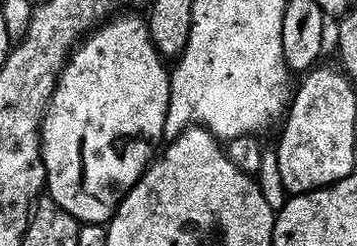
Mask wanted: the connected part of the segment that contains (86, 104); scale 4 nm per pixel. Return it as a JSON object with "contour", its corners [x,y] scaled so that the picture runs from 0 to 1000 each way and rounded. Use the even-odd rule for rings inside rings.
{"contour":[[[381,65],[364,69],[361,81],[325,77],[336,73],[314,73],[283,93],[190,232],[190,256],[168,289],[168,329],[157,337],[157,362],[146,386],[146,407],[134,419],[134,451],[123,463],[123,500],[112,524],[112,630],[123,642],[123,687],[134,711],[129,736],[132,793],[227,911],[300,915],[311,898],[325,870],[325,850],[336,841],[339,813],[392,736],[392,720],[412,699],[417,667],[431,646],[426,585],[415,569],[443,565],[448,533],[471,504],[476,293],[468,272],[459,280],[462,248],[426,179],[426,142],[415,130],[412,93],[395,69],[389,81]]]}

